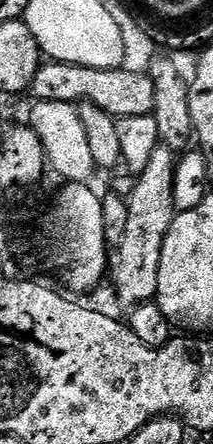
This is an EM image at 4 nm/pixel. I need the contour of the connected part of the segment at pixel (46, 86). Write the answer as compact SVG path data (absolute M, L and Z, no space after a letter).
M49 59L41 64L33 79L32 100L34 102L71 103L72 105L90 101L95 107L107 111L107 115L111 115L114 119L152 114L155 87L151 83L149 74L145 71L136 73L135 70L129 68L96 69Z

